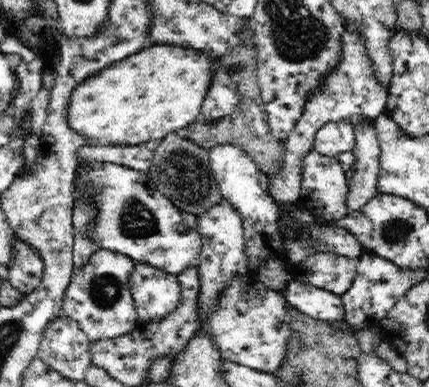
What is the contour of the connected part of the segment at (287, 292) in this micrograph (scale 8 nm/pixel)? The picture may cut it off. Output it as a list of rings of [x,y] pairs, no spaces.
[[[291,279],[286,282],[282,296],[288,307],[295,307],[313,319],[323,321],[343,321],[345,307],[341,296],[334,292],[318,289],[315,285],[303,283],[301,279]]]

